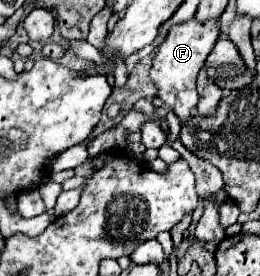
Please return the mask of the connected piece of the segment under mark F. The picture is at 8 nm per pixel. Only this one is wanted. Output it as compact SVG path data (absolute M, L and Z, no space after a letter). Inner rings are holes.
M190 19L184 23L176 23L170 27L166 39L160 43L158 53L154 55L154 63L150 69L150 77L154 85L158 87L158 99L166 103L166 109L174 111L180 121L188 121L198 103L198 93L196 93L196 77L200 69L206 63L206 57L210 55L212 47L216 45L220 37L220 21L210 19L200 23L198 19Z

